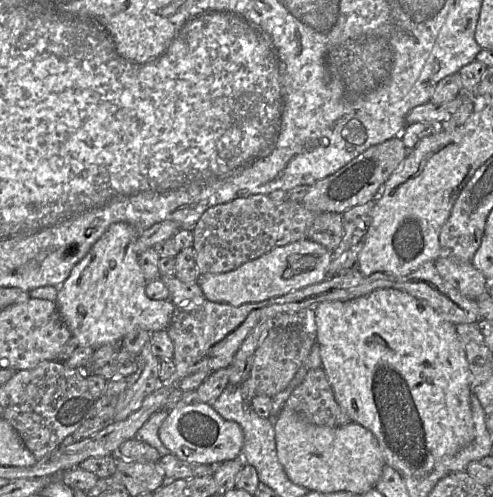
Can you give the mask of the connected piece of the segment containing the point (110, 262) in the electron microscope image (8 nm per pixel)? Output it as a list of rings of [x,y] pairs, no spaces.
[[[128,223],[111,224],[58,287],[56,298],[58,311],[71,331],[71,336],[78,341],[78,345],[97,348],[105,343],[121,341],[134,328],[142,328],[152,333],[165,330],[170,323],[175,305],[169,299],[151,300],[145,293],[147,281],[135,250],[137,238],[137,232]]]

